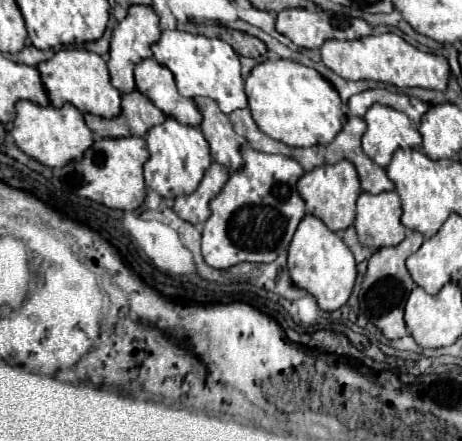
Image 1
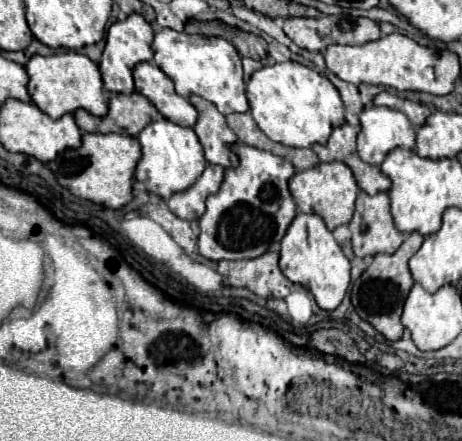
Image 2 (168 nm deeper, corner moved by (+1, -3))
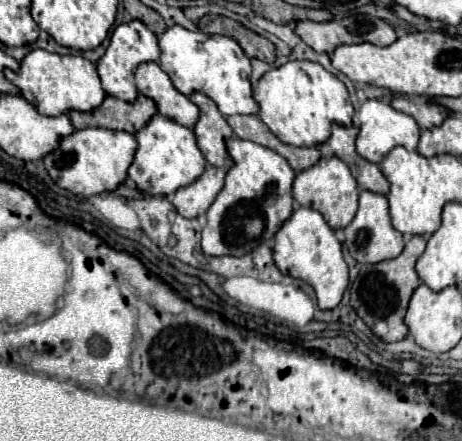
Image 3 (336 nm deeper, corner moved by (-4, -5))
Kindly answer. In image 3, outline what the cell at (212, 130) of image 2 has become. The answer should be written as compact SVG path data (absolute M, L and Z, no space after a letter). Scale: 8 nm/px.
M195 92L195 94L191 94L191 100L197 104L197 108L201 112L201 116L195 124L195 136L197 136L197 144L205 156L205 160L213 166L229 170L233 166L233 160L227 152L225 140L233 136L231 126L217 110L217 104L213 104L213 100L209 100L205 94Z

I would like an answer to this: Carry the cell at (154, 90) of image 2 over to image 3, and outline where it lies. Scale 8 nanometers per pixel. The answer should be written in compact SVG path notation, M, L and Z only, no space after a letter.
M145 62L135 70L135 84L143 96L157 104L161 116L181 126L193 128L199 116L197 106L187 96L177 92L169 76L155 62Z

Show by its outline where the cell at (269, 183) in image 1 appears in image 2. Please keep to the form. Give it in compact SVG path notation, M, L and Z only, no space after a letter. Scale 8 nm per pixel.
M234 142L230 150L238 156L240 164L226 170L220 190L206 198L206 212L200 218L198 248L208 260L244 260L278 250L280 240L296 216L296 204L288 190L294 166L272 152L244 142Z

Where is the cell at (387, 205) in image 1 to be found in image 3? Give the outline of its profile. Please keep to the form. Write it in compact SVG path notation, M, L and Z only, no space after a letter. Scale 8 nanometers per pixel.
M367 190L361 192L357 216L355 216L353 222L345 228L345 242L347 242L349 254L351 254L357 262L377 264L377 262L381 262L381 260L397 258L397 256L403 252L405 240L403 240L403 234L397 232L397 230L393 228L393 224L391 224L387 196L375 194L375 192L367 192Z

